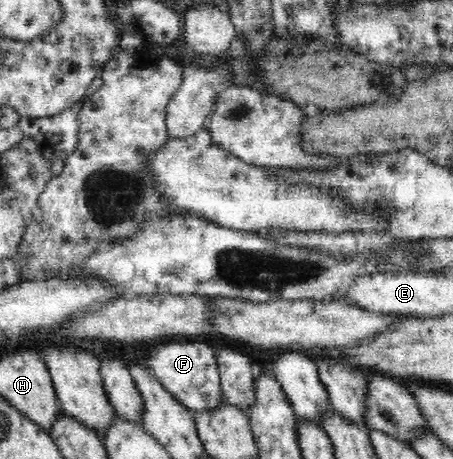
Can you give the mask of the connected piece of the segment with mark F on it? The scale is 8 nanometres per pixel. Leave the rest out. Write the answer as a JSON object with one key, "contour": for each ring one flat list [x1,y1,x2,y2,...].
{"contour":[[198,341,158,343,158,345,148,347,146,355,148,355,147,365,152,366,155,377,181,405,193,413,202,415,204,411,214,411,214,407,218,407,224,400,216,354,214,349,208,347,206,343]]}

